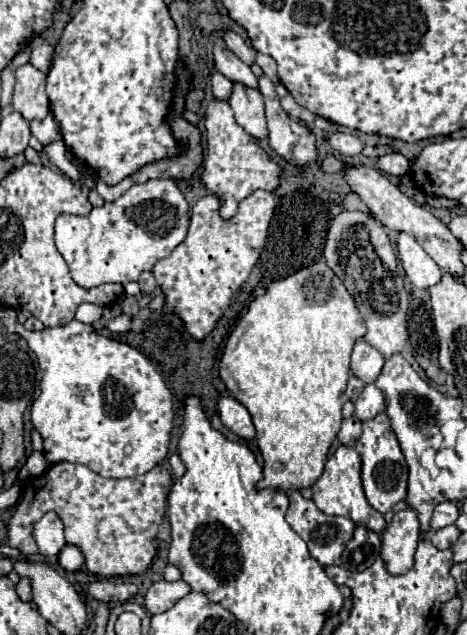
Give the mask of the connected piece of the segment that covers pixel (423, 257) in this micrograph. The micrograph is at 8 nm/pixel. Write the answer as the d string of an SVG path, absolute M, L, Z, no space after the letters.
M400 233L398 237L398 257L406 277L416 289L428 289L442 279L442 269L408 233Z

